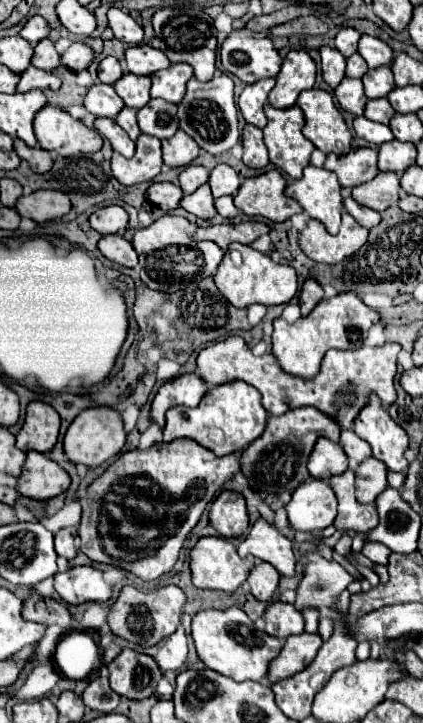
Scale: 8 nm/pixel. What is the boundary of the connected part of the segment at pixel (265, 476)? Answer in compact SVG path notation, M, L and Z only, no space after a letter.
M298 407L298 409L286 411L280 417L270 417L264 435L258 437L254 443L250 443L242 451L240 467L242 467L242 475L250 483L250 489L258 493L264 491L268 495L294 491L302 481L310 477L306 463L318 437L326 437L334 441L338 441L340 437L338 425L334 425L334 421L330 421L324 413L318 413L318 409Z

